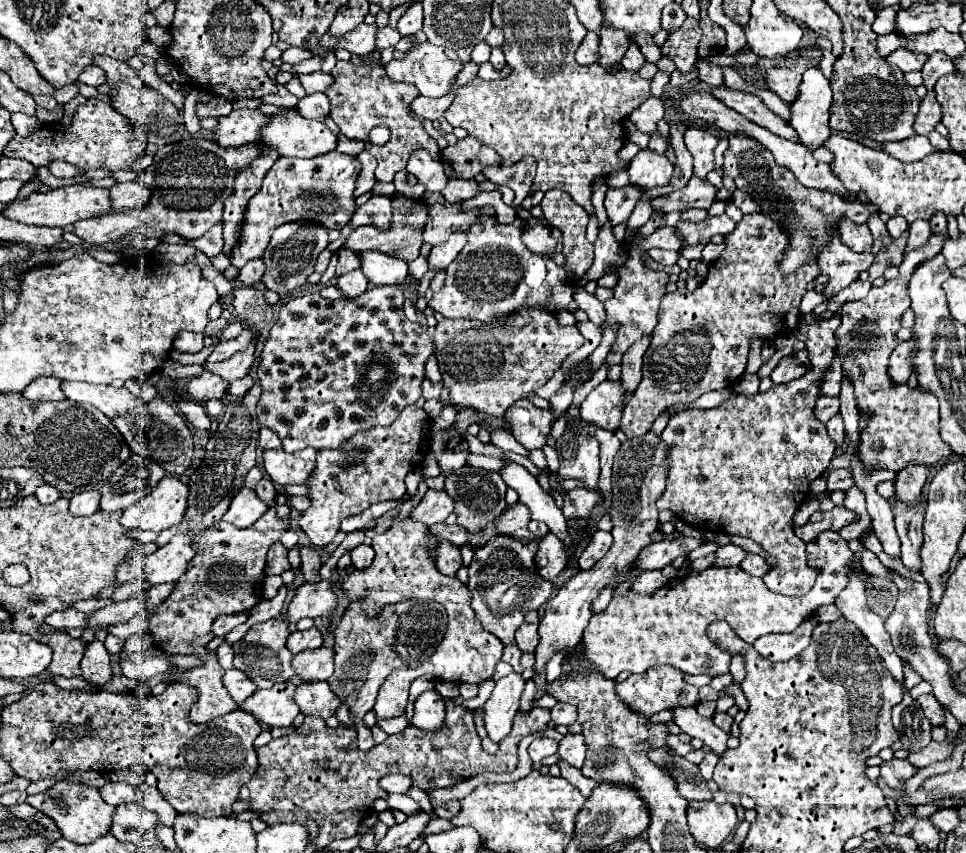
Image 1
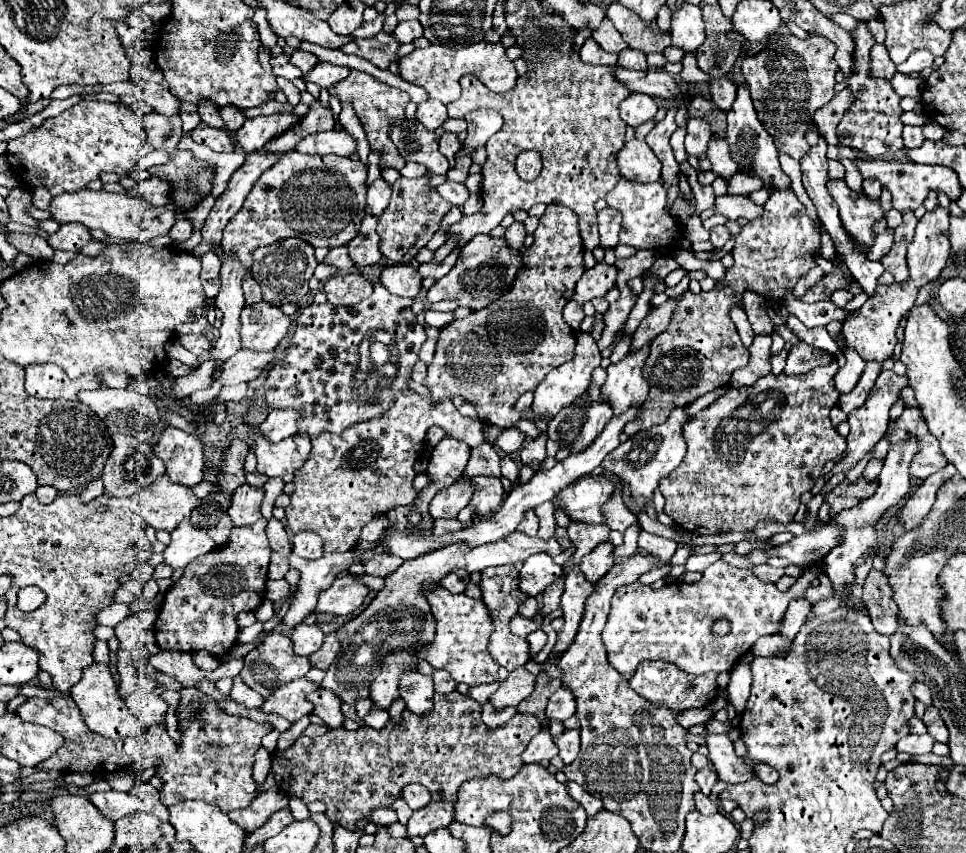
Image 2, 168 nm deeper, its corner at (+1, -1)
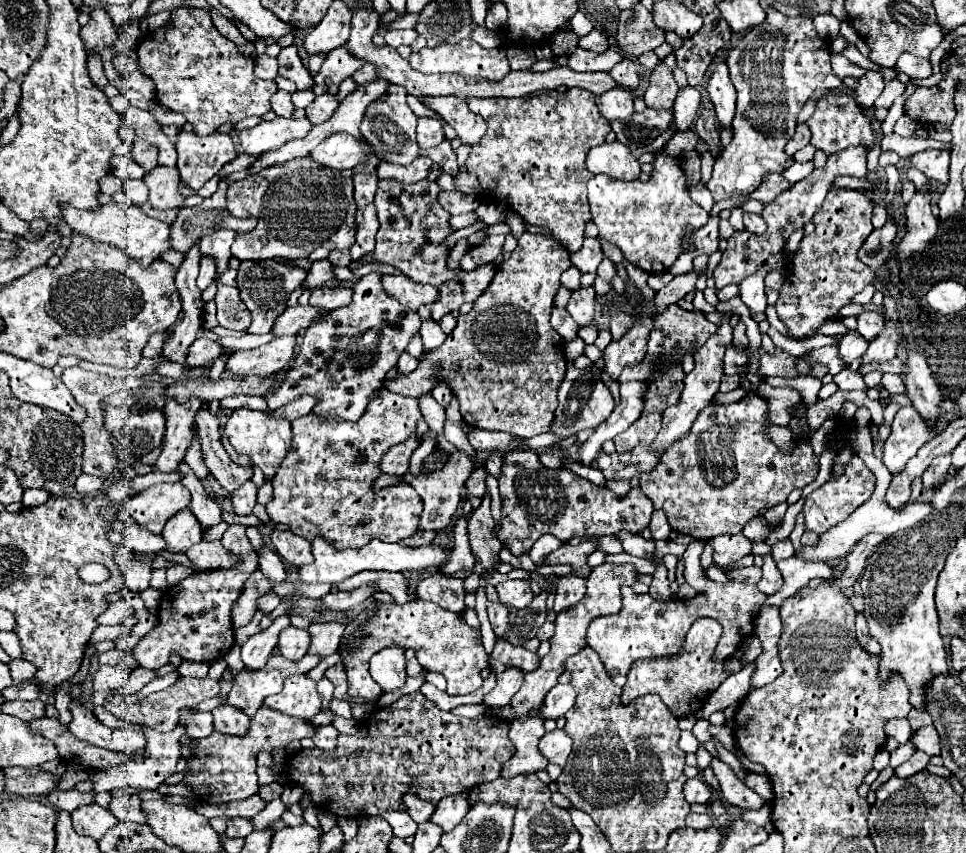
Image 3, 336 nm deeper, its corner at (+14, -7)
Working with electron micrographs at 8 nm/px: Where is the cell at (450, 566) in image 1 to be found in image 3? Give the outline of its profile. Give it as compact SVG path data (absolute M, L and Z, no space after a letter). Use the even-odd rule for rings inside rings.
M438 572L416 585L418 599L422 601L432 601L440 605L442 609L448 611L462 611L464 605L465 591L460 579L454 579L452 576L439 574Z

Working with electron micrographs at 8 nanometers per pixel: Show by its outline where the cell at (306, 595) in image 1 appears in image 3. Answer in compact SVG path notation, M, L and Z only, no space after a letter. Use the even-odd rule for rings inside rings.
M366 583L354 591L338 591L338 593L328 593L322 597L322 603L330 609L338 609L338 611L346 611L350 607L356 607L364 601L368 601L378 589L378 585L374 583Z

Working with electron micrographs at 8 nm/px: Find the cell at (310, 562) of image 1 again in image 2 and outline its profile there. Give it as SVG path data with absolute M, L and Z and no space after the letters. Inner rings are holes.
M303 531L303 533L293 535L293 539L291 539L293 553L303 559L319 559L323 555L323 549L321 549L323 543L319 543L317 537L319 535L315 535L311 531Z

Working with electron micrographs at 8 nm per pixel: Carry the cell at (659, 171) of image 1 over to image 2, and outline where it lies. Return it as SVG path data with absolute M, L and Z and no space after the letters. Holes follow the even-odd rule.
M627 141L617 155L619 171L625 179L637 183L661 181L661 161L645 141Z

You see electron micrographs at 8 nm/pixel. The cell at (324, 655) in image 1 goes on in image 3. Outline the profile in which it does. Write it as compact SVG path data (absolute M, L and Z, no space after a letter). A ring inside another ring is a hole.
M330 621L330 623L312 623L308 627L310 635L312 635L312 645L308 649L308 653L314 653L318 657L328 657L332 653L338 651L340 647L340 639L344 635L348 621Z

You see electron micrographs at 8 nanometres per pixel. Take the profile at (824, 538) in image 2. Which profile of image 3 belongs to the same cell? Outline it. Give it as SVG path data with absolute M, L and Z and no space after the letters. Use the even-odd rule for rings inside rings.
M856 427L850 435L850 443L852 443L852 449L858 453L858 457L864 459L864 463L874 471L876 475L876 489L874 489L874 495L870 497L870 501L866 501L862 507L858 507L858 511L854 511L846 521L842 521L842 525L836 525L834 529L830 529L830 533L826 533L826 537L820 537L818 539L818 545L816 547L802 547L800 553L796 553L798 559L804 559L804 561L824 561L824 563L834 563L838 559L842 559L866 533L886 533L886 535L894 535L896 531L900 529L908 529L908 527L914 527L918 525L922 519L926 519L930 513L932 513L932 505L930 503L908 503L906 507L902 509L890 509L884 501L884 493L892 481L892 475L890 471L886 469L886 465L874 457L872 453L872 437L870 437L870 431L868 427Z

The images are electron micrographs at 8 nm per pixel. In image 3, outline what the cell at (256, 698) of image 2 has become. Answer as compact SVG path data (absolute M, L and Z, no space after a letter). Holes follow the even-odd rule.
M228 705L216 707L212 711L214 717L214 731L224 733L224 735L246 735L250 729L250 719L238 709L230 709Z

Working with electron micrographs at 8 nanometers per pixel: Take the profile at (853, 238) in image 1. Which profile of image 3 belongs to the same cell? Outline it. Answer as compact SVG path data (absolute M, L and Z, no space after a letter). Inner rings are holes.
M870 311L858 315L858 329L856 329L856 331L858 331L866 341L878 339L878 335L882 333L882 329L884 329L884 317L882 317L882 315L870 313Z

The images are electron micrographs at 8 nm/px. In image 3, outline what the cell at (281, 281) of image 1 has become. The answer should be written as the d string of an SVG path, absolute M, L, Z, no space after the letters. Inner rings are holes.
M274 259L268 261L244 261L240 263L238 277L236 277L236 287L240 289L240 299L250 311L252 323L246 329L248 333L268 333L276 321L278 315L284 313L288 295L306 279L306 271L298 267L286 267L276 263Z

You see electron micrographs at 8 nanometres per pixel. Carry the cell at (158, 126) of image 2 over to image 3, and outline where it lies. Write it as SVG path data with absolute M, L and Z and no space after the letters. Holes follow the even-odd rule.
M134 141L134 145L132 145L132 157L134 157L134 161L138 165L142 165L146 169L146 173L152 171L158 165L158 161L156 161L158 151L156 151L154 145L148 145L146 141Z

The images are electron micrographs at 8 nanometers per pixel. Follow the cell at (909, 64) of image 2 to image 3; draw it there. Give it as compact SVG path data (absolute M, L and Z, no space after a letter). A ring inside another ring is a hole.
M904 53L896 63L896 73L906 73L908 77L930 77L932 75L932 63L930 59L920 59L916 55Z

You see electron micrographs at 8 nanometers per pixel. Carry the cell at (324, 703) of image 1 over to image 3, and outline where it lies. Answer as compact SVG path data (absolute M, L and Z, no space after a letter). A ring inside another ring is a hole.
M326 725L326 727L318 727L318 733L314 735L312 741L322 751L334 751L336 749L336 737L338 737L338 731L332 725Z

